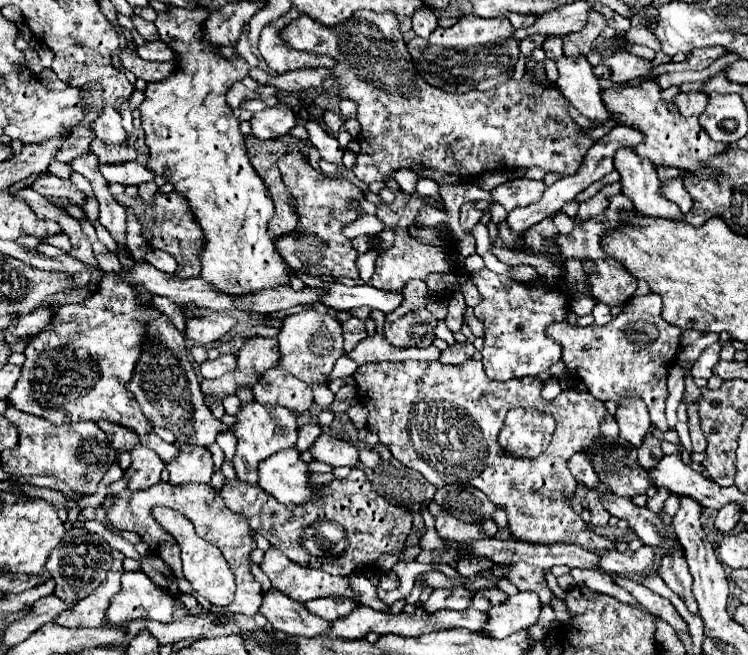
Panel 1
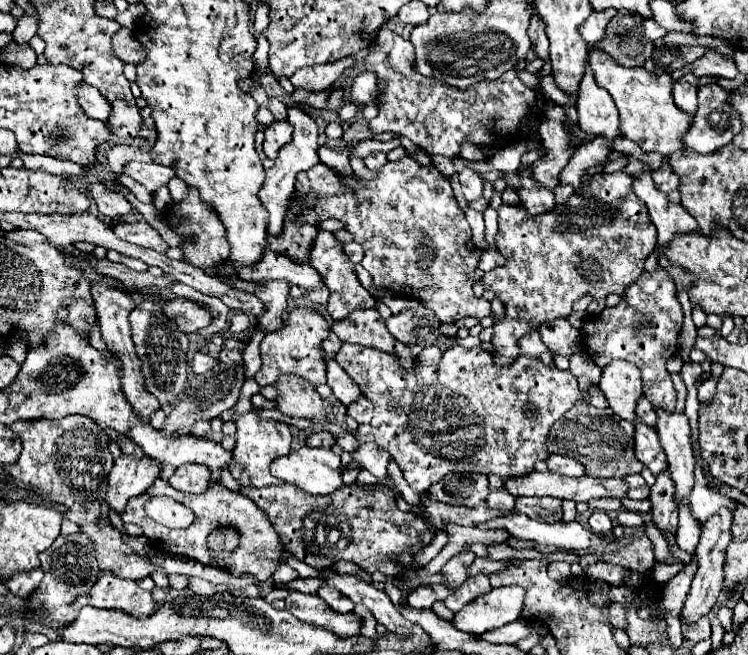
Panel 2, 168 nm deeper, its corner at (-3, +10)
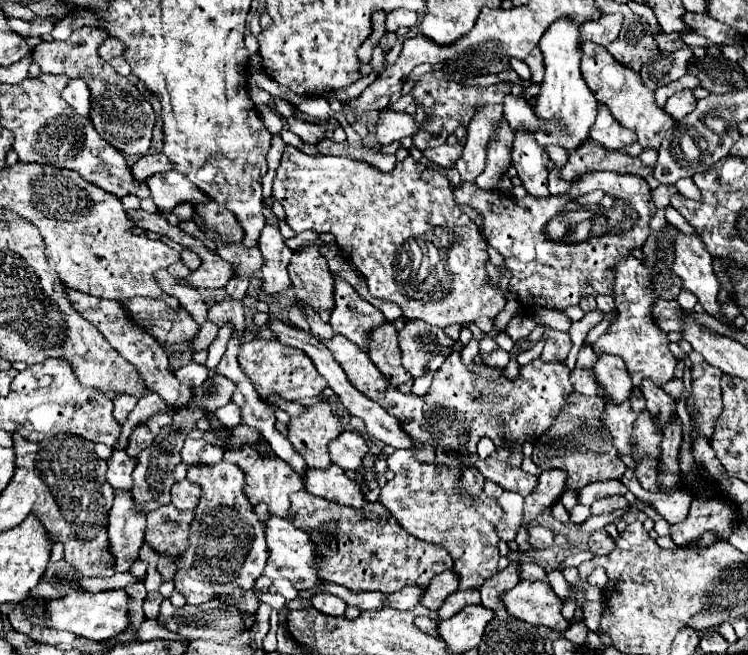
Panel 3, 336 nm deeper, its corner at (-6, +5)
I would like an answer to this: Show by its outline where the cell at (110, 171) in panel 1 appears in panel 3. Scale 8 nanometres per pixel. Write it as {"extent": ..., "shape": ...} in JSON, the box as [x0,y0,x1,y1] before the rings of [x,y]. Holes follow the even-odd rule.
{"extent":[146,171,208,213],"shape":[[[166,171],[166,173],[156,173],[146,179],[152,199],[156,207],[162,213],[170,213],[178,203],[190,203],[198,205],[208,199],[208,195],[202,195],[202,191],[182,173],[178,171]]]}

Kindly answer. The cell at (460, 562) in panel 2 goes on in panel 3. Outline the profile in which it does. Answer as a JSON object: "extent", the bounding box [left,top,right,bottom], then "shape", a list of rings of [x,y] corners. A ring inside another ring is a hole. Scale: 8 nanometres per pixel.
{"extent":[420,571,456,611],"shape":[[[444,571],[428,583],[428,587],[424,589],[426,597],[420,597],[420,605],[424,605],[430,611],[438,611],[438,607],[444,603],[444,599],[448,595],[452,595],[454,591],[456,591],[456,579],[450,571]]]}

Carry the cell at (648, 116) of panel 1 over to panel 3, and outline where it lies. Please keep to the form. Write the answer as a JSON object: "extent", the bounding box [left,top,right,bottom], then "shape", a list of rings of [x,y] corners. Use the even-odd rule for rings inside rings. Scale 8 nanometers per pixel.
{"extent":[580,41,676,149],"shape":[[[580,41],[580,51],[582,51],[582,61],[580,61],[580,71],[582,77],[586,81],[586,85],[590,87],[590,91],[594,93],[596,101],[606,105],[612,113],[612,117],[626,129],[632,129],[638,135],[640,145],[658,149],[662,143],[664,133],[676,125],[674,119],[670,119],[670,115],[666,115],[660,107],[656,107],[654,103],[654,91],[648,89],[642,81],[640,75],[634,73],[632,69],[620,65],[604,47],[598,47],[596,43],[590,41]]]}

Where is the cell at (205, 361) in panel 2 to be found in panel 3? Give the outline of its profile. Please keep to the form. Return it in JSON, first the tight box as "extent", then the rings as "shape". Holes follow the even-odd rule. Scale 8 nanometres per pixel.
{"extent":[172,363,208,387],"shape":[[[188,363],[186,367],[174,369],[172,373],[186,387],[200,387],[208,377],[208,369],[204,365],[196,365],[196,363]]]}

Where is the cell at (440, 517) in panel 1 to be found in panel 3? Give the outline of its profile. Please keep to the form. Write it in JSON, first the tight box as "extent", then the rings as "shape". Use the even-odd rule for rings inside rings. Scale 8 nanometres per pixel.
{"extent":[530,525,554,549],"shape":[[[540,525],[530,527],[530,545],[534,549],[550,547],[552,545],[552,537],[554,537],[554,533],[550,529],[546,529],[546,527],[540,527]]]}

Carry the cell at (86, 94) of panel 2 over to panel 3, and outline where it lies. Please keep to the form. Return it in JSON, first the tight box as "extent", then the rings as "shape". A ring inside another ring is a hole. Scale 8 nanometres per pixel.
{"extent":[62,79,90,117],"shape":[[[70,79],[68,85],[62,91],[62,99],[70,107],[74,107],[74,111],[78,115],[88,117],[88,111],[90,111],[90,89],[84,83],[84,79]]]}

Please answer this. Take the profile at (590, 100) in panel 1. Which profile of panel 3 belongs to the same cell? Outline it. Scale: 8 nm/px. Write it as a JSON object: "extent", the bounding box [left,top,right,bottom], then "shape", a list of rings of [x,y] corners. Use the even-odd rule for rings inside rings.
{"extent":[590,107,636,149],"shape":[[[598,107],[598,117],[596,123],[590,129],[590,139],[602,143],[606,149],[624,149],[632,143],[636,143],[636,135],[624,127],[620,127],[616,123],[616,119],[612,119],[612,115],[608,115],[606,107]]]}

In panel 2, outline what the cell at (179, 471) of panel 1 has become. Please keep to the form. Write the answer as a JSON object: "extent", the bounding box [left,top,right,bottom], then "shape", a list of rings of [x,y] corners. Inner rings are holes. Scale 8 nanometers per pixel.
{"extent":[169,464,211,494],"shape":[[[185,464],[185,466],[179,466],[175,470],[175,474],[169,478],[169,484],[175,490],[199,494],[199,492],[205,492],[207,490],[209,480],[211,480],[211,472],[209,472],[207,466]]]}

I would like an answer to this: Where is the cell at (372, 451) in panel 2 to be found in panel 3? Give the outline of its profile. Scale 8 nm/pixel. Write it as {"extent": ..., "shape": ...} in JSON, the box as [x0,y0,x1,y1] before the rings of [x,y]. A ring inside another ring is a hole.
{"extent":[378,449,502,589],"shape":[[[396,449],[392,453],[392,481],[386,483],[386,497],[378,497],[398,523],[412,533],[416,539],[422,539],[432,545],[444,547],[454,567],[460,585],[458,589],[480,589],[480,585],[498,571],[498,535],[496,525],[502,517],[502,509],[496,499],[482,495],[470,495],[458,489],[462,481],[462,471],[448,465],[420,463],[414,451]]]}

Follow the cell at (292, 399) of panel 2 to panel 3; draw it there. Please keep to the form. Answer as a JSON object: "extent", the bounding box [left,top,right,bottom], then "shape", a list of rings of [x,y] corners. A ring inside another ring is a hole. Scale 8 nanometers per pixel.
{"extent":[288,401,342,469],"shape":[[[326,401],[308,407],[300,417],[288,423],[288,441],[306,459],[312,469],[328,469],[332,465],[328,443],[342,433],[338,417],[332,415]]]}

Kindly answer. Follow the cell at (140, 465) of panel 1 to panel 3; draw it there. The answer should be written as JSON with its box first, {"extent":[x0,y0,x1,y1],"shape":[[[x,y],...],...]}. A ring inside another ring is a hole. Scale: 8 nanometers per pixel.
{"extent":[108,491,146,571],"shape":[[[118,491],[114,505],[108,513],[108,551],[114,557],[114,571],[130,571],[132,563],[138,559],[138,551],[144,545],[146,517],[140,511],[132,511],[132,493]]]}

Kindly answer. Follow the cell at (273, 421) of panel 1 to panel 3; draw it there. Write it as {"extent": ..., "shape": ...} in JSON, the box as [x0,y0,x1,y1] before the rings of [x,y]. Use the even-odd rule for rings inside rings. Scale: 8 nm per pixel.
{"extent":[224,447,304,519],"shape":[[[244,447],[242,451],[234,453],[228,451],[224,455],[224,459],[228,463],[236,463],[244,475],[246,475],[246,487],[244,493],[248,495],[248,499],[252,503],[266,503],[268,505],[268,513],[270,515],[278,515],[282,519],[292,519],[292,511],[290,511],[290,493],[300,491],[304,487],[302,479],[292,471],[292,467],[288,467],[288,463],[284,463],[280,457],[276,457],[274,453],[268,455],[260,455],[258,451],[254,451],[254,447]]]}

